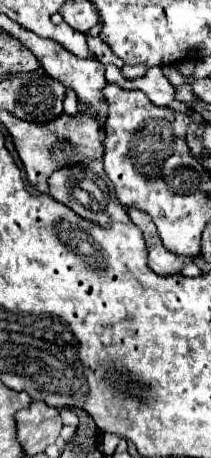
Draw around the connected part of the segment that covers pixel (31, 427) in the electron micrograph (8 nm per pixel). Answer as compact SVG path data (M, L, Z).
M32 401L28 407L16 413L18 441L56 441L62 429L62 419L56 407L44 401Z

